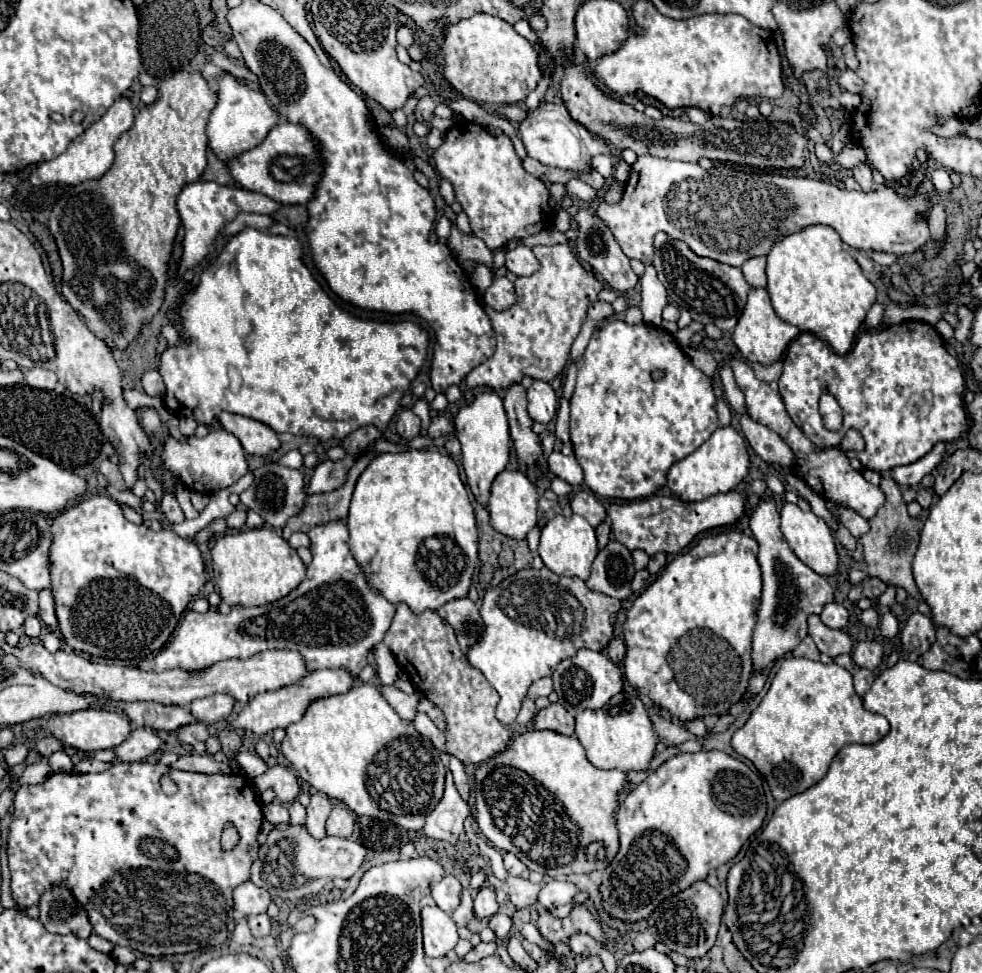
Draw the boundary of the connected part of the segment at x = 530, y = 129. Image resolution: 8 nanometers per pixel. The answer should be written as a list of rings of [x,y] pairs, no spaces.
[[[541,104],[531,110],[527,118],[519,124],[519,134],[527,154],[545,166],[557,166],[563,170],[591,172],[591,158],[597,154],[611,154],[609,144],[599,136],[593,136],[583,124],[577,124],[565,108],[565,104]]]

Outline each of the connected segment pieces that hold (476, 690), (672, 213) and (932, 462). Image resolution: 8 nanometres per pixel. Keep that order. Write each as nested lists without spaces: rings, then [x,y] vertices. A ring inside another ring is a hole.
[[[397,604],[397,614],[383,642],[393,652],[401,672],[407,674],[415,690],[443,712],[447,720],[445,746],[451,756],[459,758],[463,764],[477,766],[507,748],[511,730],[495,718],[499,704],[497,690],[485,680],[481,670],[469,664],[465,652],[457,644],[453,628],[445,624],[435,610],[415,614],[407,604]]]
[[[639,156],[631,168],[631,176],[625,184],[623,200],[619,204],[599,202],[596,214],[609,226],[617,238],[621,250],[629,258],[637,258],[643,264],[653,262],[653,236],[657,232],[667,232],[671,238],[683,240],[691,246],[697,256],[707,256],[729,266],[741,266],[753,256],[767,256],[773,244],[789,234],[801,232],[813,224],[825,224],[839,232],[841,240],[857,250],[879,250],[891,254],[913,254],[923,248],[929,240],[927,212],[933,208],[933,200],[927,194],[905,196],[885,186],[871,192],[849,192],[841,190],[829,182],[809,180],[809,178],[787,178],[777,174],[745,174],[733,168],[733,174],[721,174],[717,166],[711,170],[699,164],[665,160],[653,156]]]
[[[937,442],[933,446],[933,450],[929,454],[925,454],[921,460],[913,462],[913,464],[907,464],[907,466],[899,466],[899,468],[893,468],[891,470],[891,476],[893,480],[899,484],[899,486],[909,486],[909,488],[919,488],[919,482],[925,474],[933,472],[933,468],[941,462],[941,456],[945,452],[945,442]]]

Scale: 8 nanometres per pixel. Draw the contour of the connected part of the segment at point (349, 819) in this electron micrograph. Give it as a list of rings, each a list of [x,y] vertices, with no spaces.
[[[337,802],[327,820],[327,834],[339,836],[339,838],[349,838],[353,834],[353,828],[355,828],[353,812],[345,804]]]

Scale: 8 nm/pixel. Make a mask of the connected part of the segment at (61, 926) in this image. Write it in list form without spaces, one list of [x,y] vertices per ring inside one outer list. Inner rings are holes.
[[[55,886],[41,896],[39,920],[53,934],[77,934],[83,940],[91,936],[91,924],[83,906],[67,888]]]

